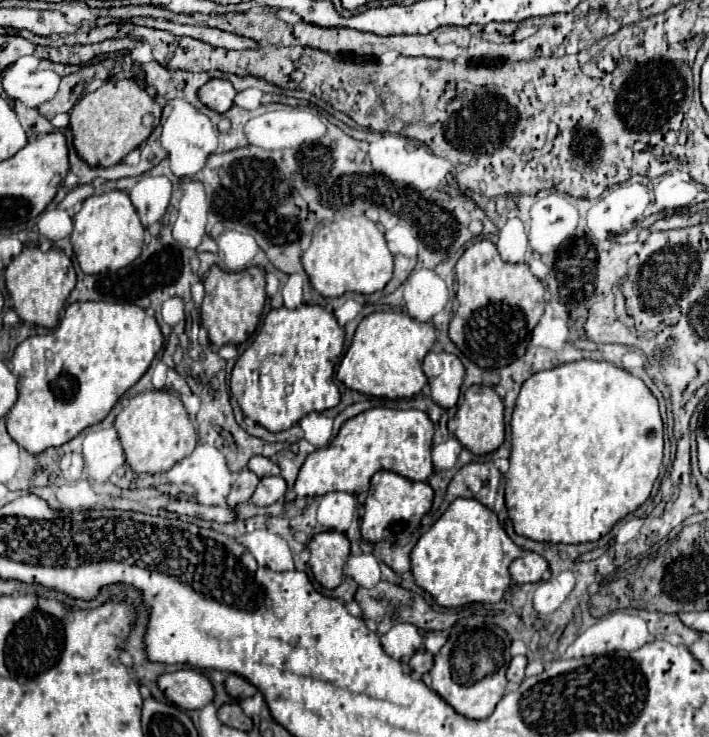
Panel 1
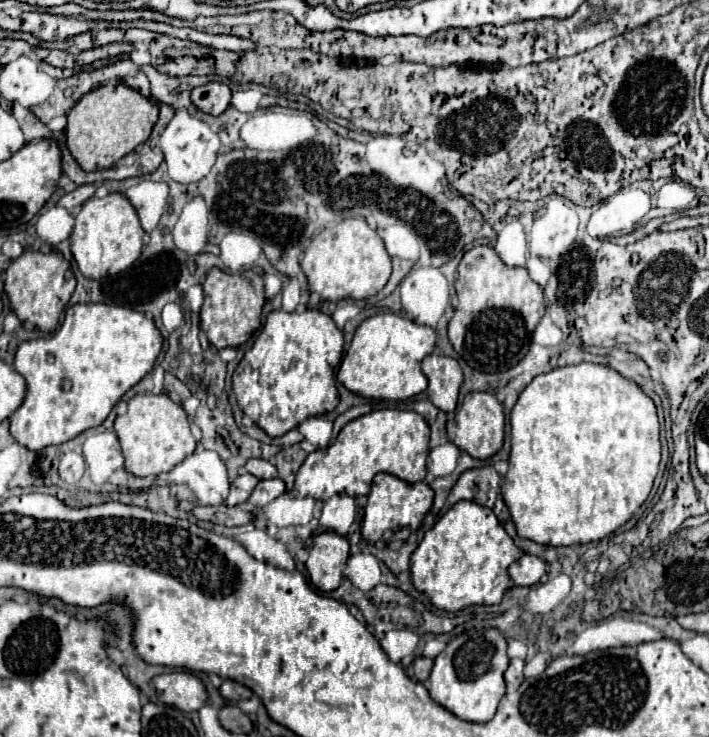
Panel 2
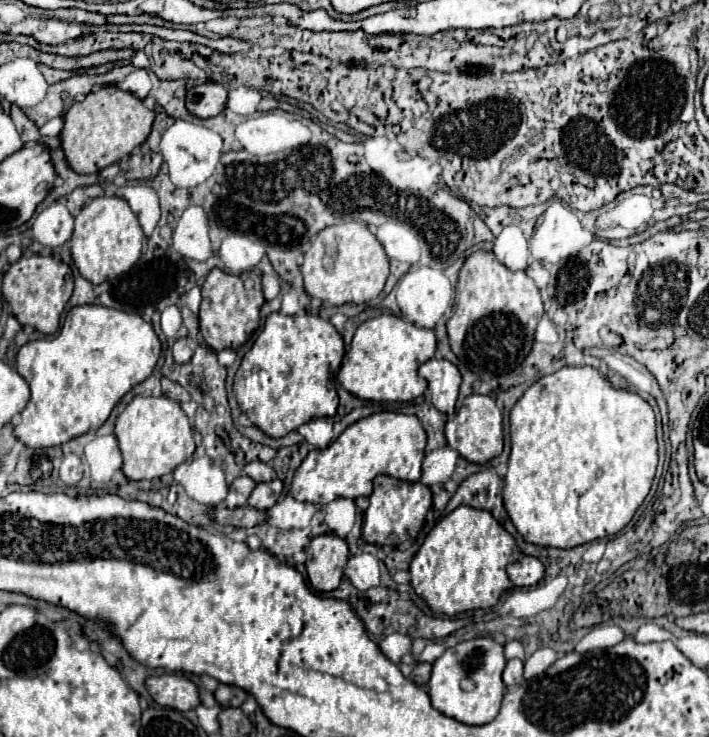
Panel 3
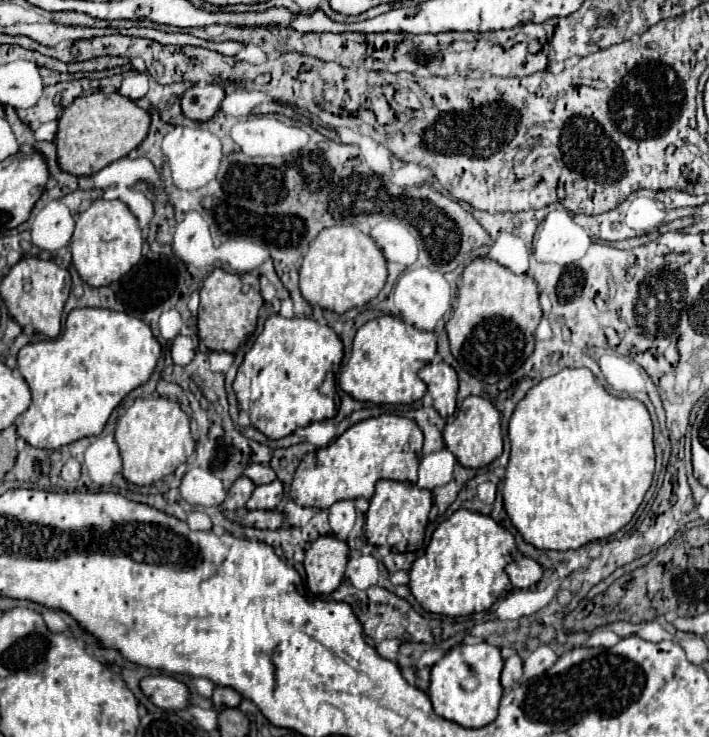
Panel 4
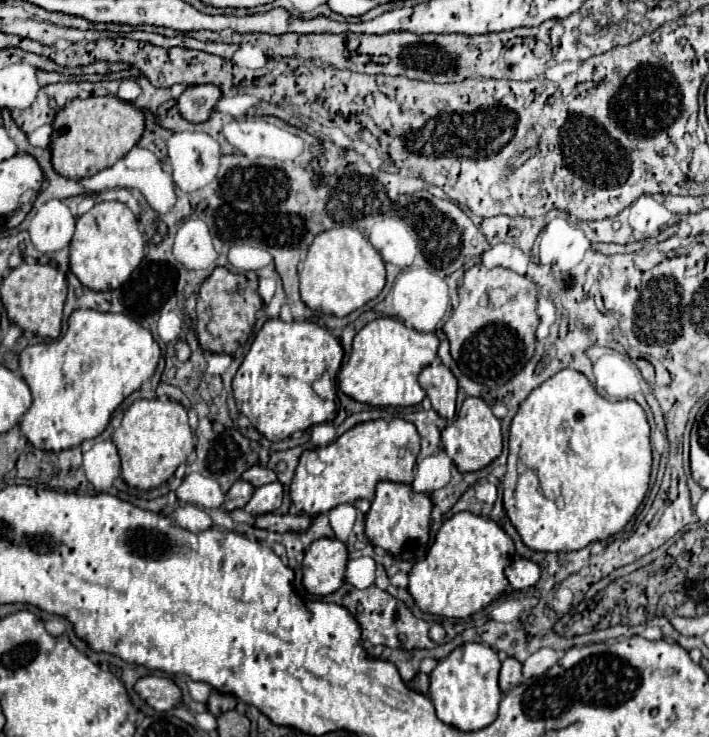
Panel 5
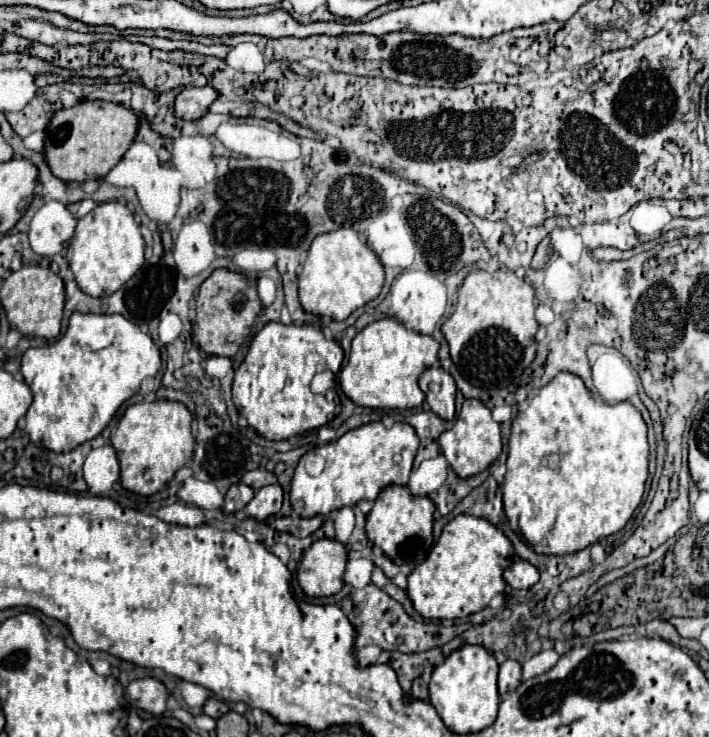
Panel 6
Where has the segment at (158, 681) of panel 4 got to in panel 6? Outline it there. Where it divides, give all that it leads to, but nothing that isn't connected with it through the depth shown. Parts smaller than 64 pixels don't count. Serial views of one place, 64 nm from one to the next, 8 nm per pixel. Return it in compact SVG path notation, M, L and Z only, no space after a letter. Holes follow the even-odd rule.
M154 678L132 680L124 690L124 704L130 708L140 708L144 712L160 716L166 710L168 692L164 684Z

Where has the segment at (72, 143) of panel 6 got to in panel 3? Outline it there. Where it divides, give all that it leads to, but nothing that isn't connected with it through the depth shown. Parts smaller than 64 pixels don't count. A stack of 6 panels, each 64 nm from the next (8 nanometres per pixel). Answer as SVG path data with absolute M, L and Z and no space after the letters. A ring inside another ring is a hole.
M104 86L98 92L90 92L82 102L74 102L64 114L60 146L74 172L96 174L140 146L148 138L152 122L154 112L142 100L116 86Z

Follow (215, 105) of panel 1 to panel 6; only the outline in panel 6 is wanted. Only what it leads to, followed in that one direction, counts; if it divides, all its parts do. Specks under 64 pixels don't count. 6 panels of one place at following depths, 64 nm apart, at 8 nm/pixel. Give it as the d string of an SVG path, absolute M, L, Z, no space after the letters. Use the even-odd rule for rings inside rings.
M212 86L202 88L184 88L174 102L174 112L182 120L198 120L202 114L208 112L208 106L216 100L216 90Z

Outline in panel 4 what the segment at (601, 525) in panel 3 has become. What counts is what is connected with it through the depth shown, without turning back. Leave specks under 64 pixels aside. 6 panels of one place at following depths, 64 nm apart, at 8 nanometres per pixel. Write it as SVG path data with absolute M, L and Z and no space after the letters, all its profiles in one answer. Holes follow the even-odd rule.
M564 368L562 372L544 378L540 384L528 390L528 394L518 402L514 408L514 414L510 418L510 462L506 468L506 478L504 478L504 510L510 516L514 528L522 534L524 542L532 544L534 548L540 550L576 550L588 542L610 538L618 530L622 530L632 516L636 514L638 506L644 500L644 494L648 492L652 484L652 474L654 474L654 444L652 444L652 422L646 406L640 400L634 398L616 398L610 396L596 380L596 376L588 368Z

